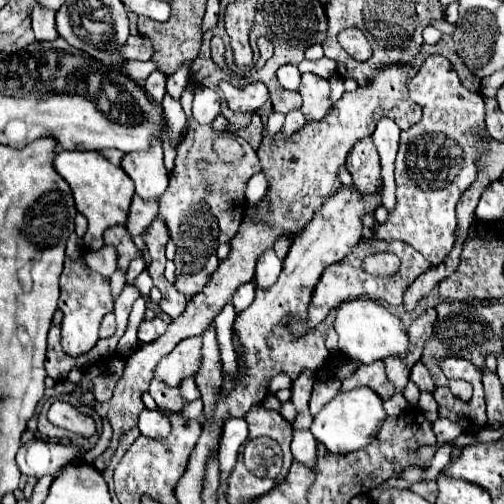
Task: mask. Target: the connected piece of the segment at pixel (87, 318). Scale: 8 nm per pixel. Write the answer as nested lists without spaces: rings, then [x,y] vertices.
[[[66,258],[64,272],[60,276],[58,308],[64,312],[62,342],[60,342],[62,350],[72,358],[86,354],[98,342],[98,328],[100,328],[102,318],[108,312],[112,312],[112,308],[114,308],[114,300],[112,300],[112,294],[110,294],[110,282],[104,276],[100,276],[98,272],[90,270],[86,266],[84,258],[80,258],[80,260]]]

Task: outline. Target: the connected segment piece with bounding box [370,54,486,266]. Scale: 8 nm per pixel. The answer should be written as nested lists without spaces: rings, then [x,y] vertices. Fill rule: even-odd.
[[[428,56],[418,70],[418,74],[408,82],[410,98],[422,108],[422,118],[406,132],[400,134],[400,150],[396,158],[396,208],[390,210],[388,220],[370,230],[374,240],[400,240],[414,246],[432,266],[438,266],[450,254],[450,246],[454,246],[454,228],[456,214],[454,208],[466,188],[476,180],[478,160],[486,152],[486,144],[480,132],[486,132],[484,126],[484,100],[478,92],[468,92],[460,80],[450,60],[444,56]]]

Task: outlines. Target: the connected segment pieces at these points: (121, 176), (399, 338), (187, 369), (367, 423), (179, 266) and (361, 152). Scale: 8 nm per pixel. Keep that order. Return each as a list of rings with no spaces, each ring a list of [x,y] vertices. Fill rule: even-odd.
[[[58,152],[54,166],[58,174],[70,184],[76,208],[88,218],[88,232],[84,244],[88,250],[100,250],[104,246],[102,234],[110,226],[126,226],[130,202],[134,196],[134,184],[120,166],[110,164],[100,152]]]
[[[354,298],[342,302],[336,310],[334,330],[338,334],[340,352],[362,364],[372,364],[388,356],[402,356],[408,350],[408,334],[402,320],[388,312],[382,304],[376,304],[368,298]]]
[[[192,336],[182,340],[162,362],[156,366],[154,376],[168,386],[180,386],[184,378],[198,374],[202,360],[202,338]]]
[[[356,388],[352,392],[336,394],[320,412],[314,416],[310,432],[316,440],[320,440],[332,454],[348,454],[352,450],[360,450],[368,446],[378,434],[380,426],[386,420],[386,412],[382,408],[380,396],[372,388]]]
[[[192,118],[188,120],[186,134],[182,142],[176,146],[178,156],[174,162],[174,170],[170,172],[170,184],[166,192],[160,196],[160,216],[164,218],[170,230],[170,238],[176,244],[174,264],[178,280],[174,286],[186,298],[198,294],[198,290],[204,288],[212,272],[218,268],[220,260],[216,256],[216,248],[222,242],[230,242],[238,232],[238,226],[246,210],[246,182],[262,170],[256,152],[250,146],[246,146],[246,140],[242,138],[238,138],[238,142],[246,152],[244,158],[234,164],[218,162],[212,150],[214,136],[216,132],[212,130],[212,126],[202,126]],[[200,162],[206,162],[204,172],[198,168]]]
[[[372,138],[356,142],[348,154],[348,172],[360,194],[376,194],[382,190],[382,178],[378,174],[378,152]]]

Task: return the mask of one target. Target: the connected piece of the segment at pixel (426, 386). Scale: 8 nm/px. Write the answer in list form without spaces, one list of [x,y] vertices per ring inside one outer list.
[[[418,362],[418,364],[412,368],[410,380],[412,380],[422,392],[434,392],[434,390],[436,390],[436,386],[434,386],[434,382],[432,382],[432,378],[430,378],[430,374],[428,374],[428,370],[426,370],[426,366],[424,366],[422,362]]]

